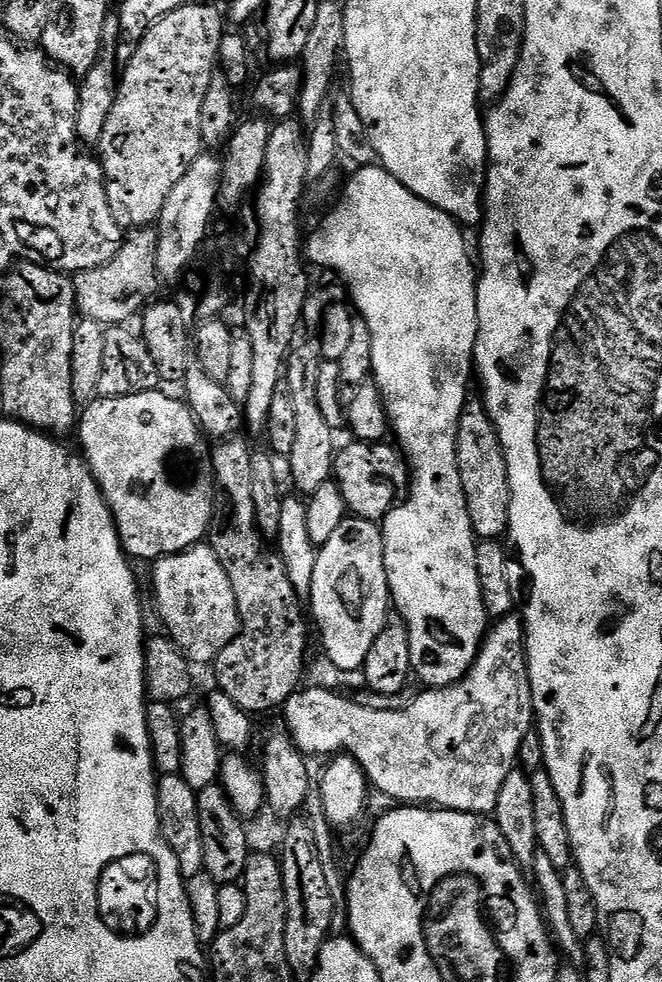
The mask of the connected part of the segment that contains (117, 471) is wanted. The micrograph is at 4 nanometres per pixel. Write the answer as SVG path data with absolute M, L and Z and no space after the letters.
M164 390L143 392L142 394L134 394L133 396L119 396L118 398L110 398L109 396L96 398L83 409L82 415L78 420L78 433L79 432L81 444L79 447L82 449L82 455L84 459L87 460L102 490L104 500L112 512L112 521L116 523L116 533L120 536L120 545L124 547L124 551L129 557L135 558L135 556L137 556L140 560L155 562L161 560L164 556L184 552L186 549L195 546L195 544L201 543L201 541L207 537L208 530L212 527L214 501L218 496L216 477L212 475L210 444L207 444L209 441L202 435L200 425L197 424L196 419L192 417L192 411L190 411L187 403L185 403L183 399L177 398L177 400L175 400L174 397L167 396Z

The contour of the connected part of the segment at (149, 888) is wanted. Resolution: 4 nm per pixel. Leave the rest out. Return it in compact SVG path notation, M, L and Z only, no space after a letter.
M136 848L136 852L104 860L96 876L94 907L112 936L120 940L144 940L144 936L152 936L156 924L160 924L160 864L156 856L145 848Z

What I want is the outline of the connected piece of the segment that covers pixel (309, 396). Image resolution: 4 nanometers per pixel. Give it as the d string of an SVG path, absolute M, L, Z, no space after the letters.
M316 338L306 341L305 344L297 343L289 352L286 361L286 379L290 386L290 394L294 397L294 411L297 414L294 446L287 455L292 471L292 484L300 494L310 494L318 490L318 486L333 479L333 464L338 444L332 437L335 436L334 429L330 422L326 422L326 418L322 418L322 410L318 407L318 374L322 371L324 361L320 341Z

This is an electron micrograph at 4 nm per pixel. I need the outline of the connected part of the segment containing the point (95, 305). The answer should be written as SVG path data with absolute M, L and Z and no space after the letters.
M151 227L137 228L124 237L124 244L102 266L82 270L71 277L76 295L76 306L81 317L96 320L103 326L124 326L131 316L139 317L149 303L148 295L158 284L156 274L156 233Z

